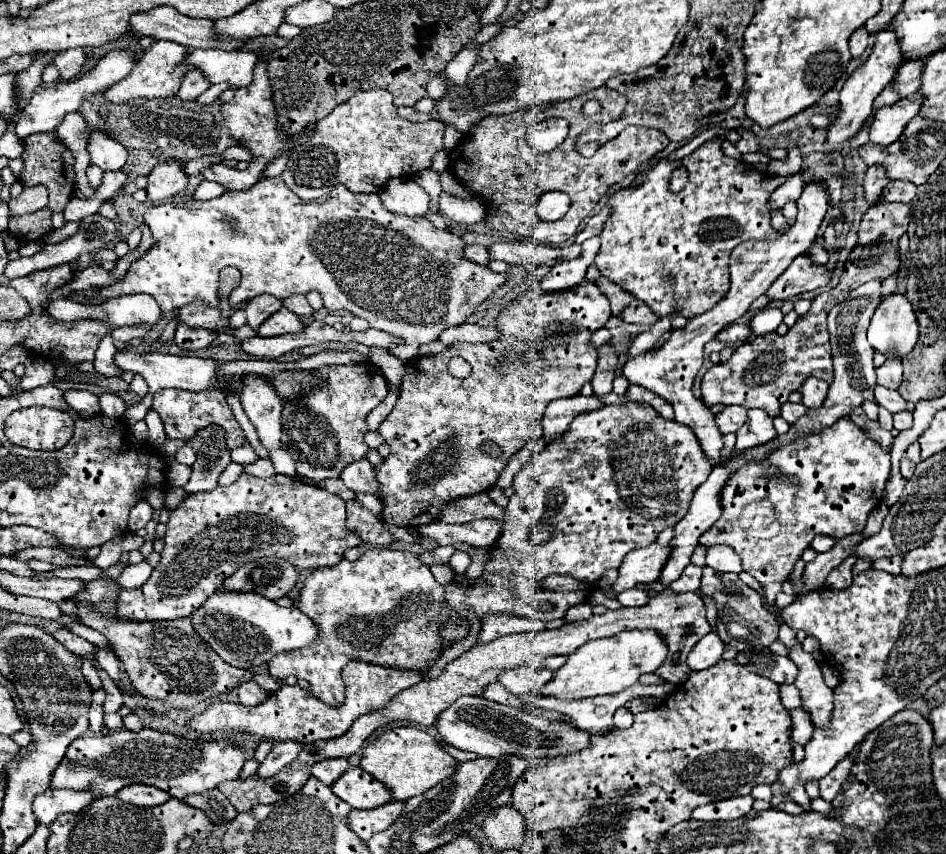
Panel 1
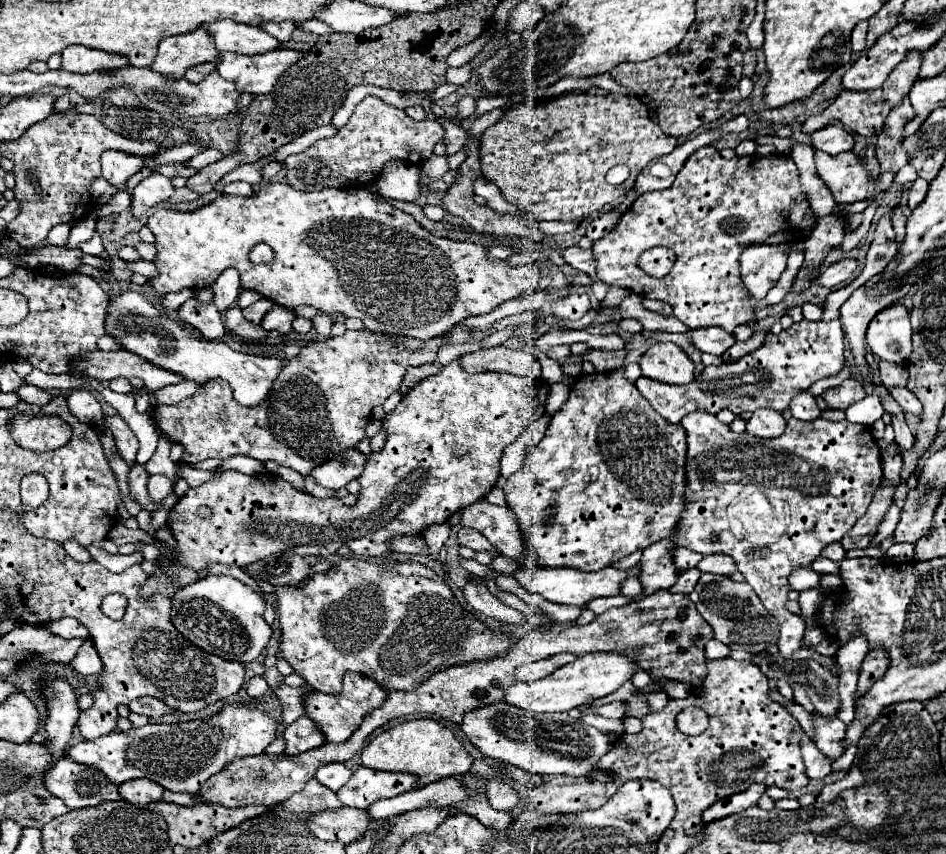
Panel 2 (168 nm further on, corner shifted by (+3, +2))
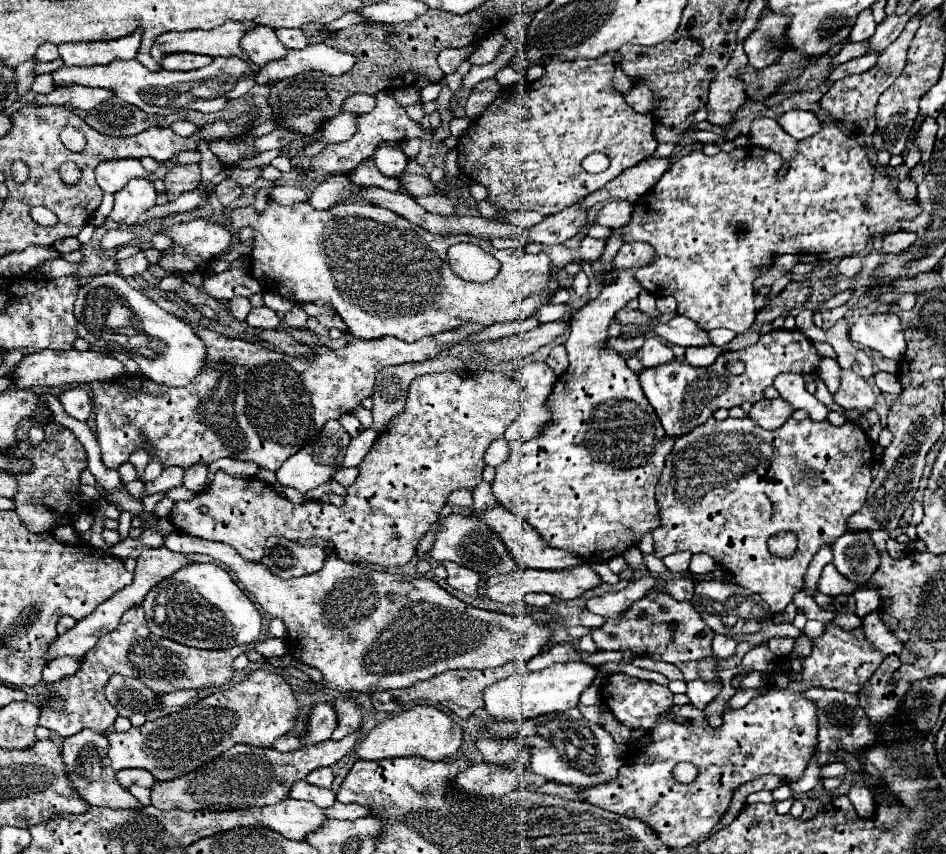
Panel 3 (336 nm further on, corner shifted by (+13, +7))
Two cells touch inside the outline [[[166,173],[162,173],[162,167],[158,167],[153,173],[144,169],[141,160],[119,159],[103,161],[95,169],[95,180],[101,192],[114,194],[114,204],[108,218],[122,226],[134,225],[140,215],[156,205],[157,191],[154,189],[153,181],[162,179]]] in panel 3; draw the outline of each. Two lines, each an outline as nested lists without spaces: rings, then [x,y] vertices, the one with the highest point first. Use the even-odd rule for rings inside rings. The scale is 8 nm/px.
[[[138,159],[103,161],[95,169],[95,180],[101,192],[111,194],[118,193],[131,179],[140,178],[153,182],[162,179],[164,175],[166,173],[162,173],[160,166],[153,173],[149,173]]]
[[[140,178],[131,179],[114,194],[115,201],[108,218],[122,226],[134,225],[144,211],[156,205],[156,195],[153,182]]]

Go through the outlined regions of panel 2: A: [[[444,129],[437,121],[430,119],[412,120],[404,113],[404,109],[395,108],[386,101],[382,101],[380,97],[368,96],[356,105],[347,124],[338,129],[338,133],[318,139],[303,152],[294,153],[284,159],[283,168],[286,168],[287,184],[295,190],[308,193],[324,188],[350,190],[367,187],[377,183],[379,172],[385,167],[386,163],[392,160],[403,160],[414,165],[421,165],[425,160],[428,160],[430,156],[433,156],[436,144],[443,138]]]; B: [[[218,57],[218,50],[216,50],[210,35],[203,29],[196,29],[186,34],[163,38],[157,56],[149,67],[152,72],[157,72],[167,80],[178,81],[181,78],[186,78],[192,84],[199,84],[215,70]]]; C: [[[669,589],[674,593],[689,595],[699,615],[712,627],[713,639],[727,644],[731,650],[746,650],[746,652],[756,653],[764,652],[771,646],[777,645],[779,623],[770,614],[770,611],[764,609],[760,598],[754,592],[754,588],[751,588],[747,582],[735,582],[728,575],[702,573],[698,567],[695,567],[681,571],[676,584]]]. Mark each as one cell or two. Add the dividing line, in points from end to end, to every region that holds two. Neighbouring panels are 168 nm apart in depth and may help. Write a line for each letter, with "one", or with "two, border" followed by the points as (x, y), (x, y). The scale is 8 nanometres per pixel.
A: one
B: two, border (215, 63), (213, 61), (206, 61), (194, 65), (183, 75), (184, 77)
C: two, border (702, 573), (695, 584), (690, 594)

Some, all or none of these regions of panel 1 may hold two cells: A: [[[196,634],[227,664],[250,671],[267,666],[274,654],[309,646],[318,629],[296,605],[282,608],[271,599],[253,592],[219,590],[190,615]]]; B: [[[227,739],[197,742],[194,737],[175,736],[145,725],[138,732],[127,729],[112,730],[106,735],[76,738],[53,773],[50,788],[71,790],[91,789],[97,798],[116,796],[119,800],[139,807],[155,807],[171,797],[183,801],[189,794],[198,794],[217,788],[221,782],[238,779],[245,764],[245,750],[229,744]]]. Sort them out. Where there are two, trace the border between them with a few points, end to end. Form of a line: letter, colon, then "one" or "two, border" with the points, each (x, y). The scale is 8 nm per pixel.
A: one
B: two, border (116, 795), (125, 785), (146, 783), (159, 787), (172, 796)

